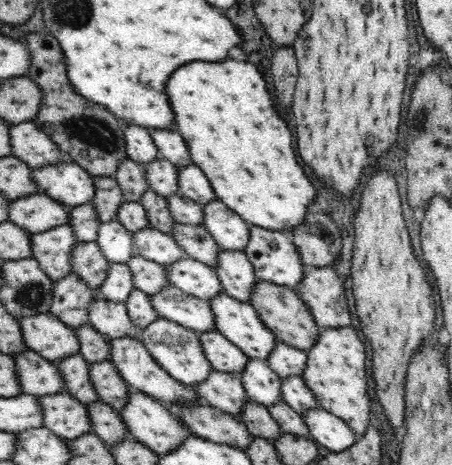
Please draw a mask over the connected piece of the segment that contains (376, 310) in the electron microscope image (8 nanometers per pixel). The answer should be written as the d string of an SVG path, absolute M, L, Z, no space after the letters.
M374 172L357 199L360 201L355 212L353 227L355 240L351 258L352 291L354 308L361 322L361 330L372 348L372 370L375 391L390 425L396 429L405 423L405 378L410 364L410 354L420 348L420 340L430 336L434 324L434 299L432 286L426 278L420 261L415 259L410 235L400 207L400 194L394 176L390 172Z

